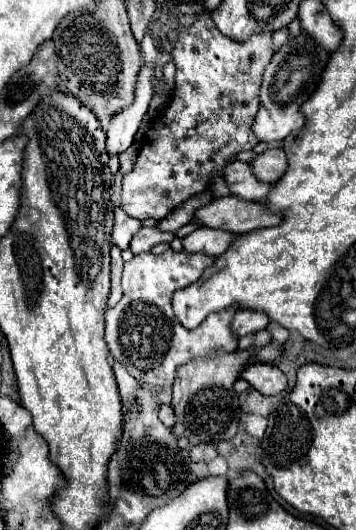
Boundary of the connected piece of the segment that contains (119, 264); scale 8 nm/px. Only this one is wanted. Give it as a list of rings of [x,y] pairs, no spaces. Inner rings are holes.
[[[111,245],[111,295],[109,295],[109,307],[117,305],[121,299],[121,269],[123,269],[123,259],[119,247]]]

